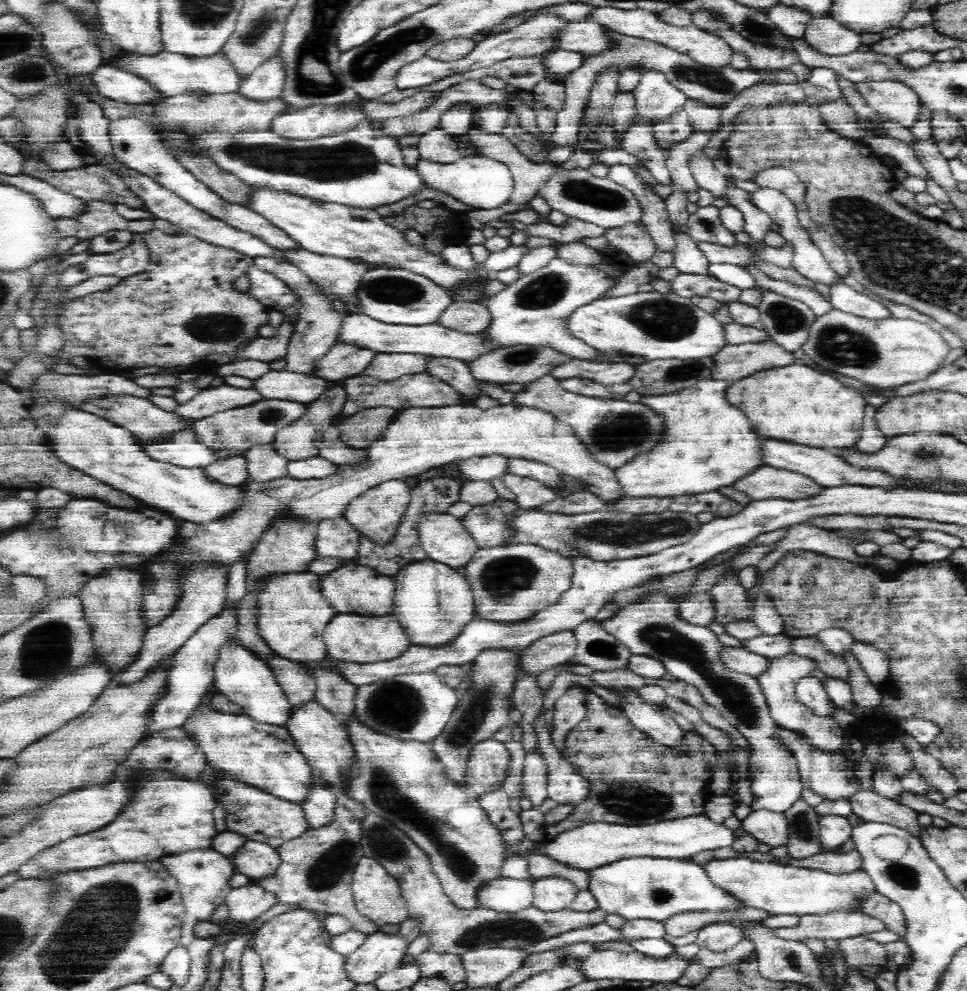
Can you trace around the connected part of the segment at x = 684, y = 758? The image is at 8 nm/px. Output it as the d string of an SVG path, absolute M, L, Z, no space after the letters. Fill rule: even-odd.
M574 684L570 686L566 692L573 691L574 689L580 689L582 693L582 699L584 699L584 718L576 724L574 728L568 733L568 736L565 736L564 742L562 742L561 756L562 759L573 768L577 774L586 778L587 781L587 790L588 796L586 796L581 802L578 802L576 805L572 805L571 814L558 824L546 825L545 830L547 832L548 839L552 839L554 836L557 836L559 833L565 832L566 830L580 827L581 825L592 823L592 822L610 822L615 824L626 824L626 825L642 825L642 824L655 824L661 821L670 821L675 820L681 817L686 816L698 816L703 815L704 809L706 808L706 803L709 802L712 792L708 789L708 786L712 785L713 773L710 772L710 766L708 762L704 760L704 748L702 748L702 742L704 738L701 734L694 731L683 731L680 740L675 744L662 744L658 742L655 738L652 738L650 735L646 734L642 730L638 730L621 712L620 708L616 704L608 703L607 700L598 696L595 692L589 691L585 686L579 684Z

